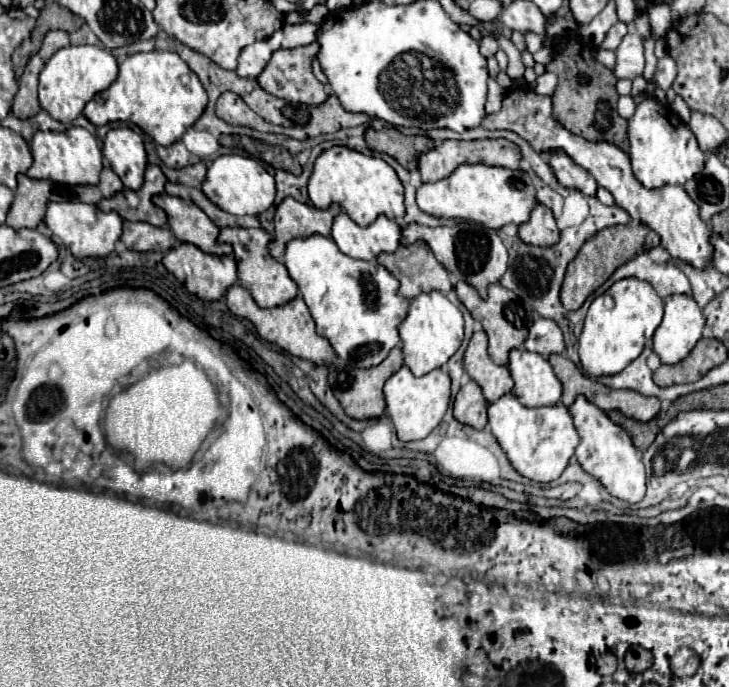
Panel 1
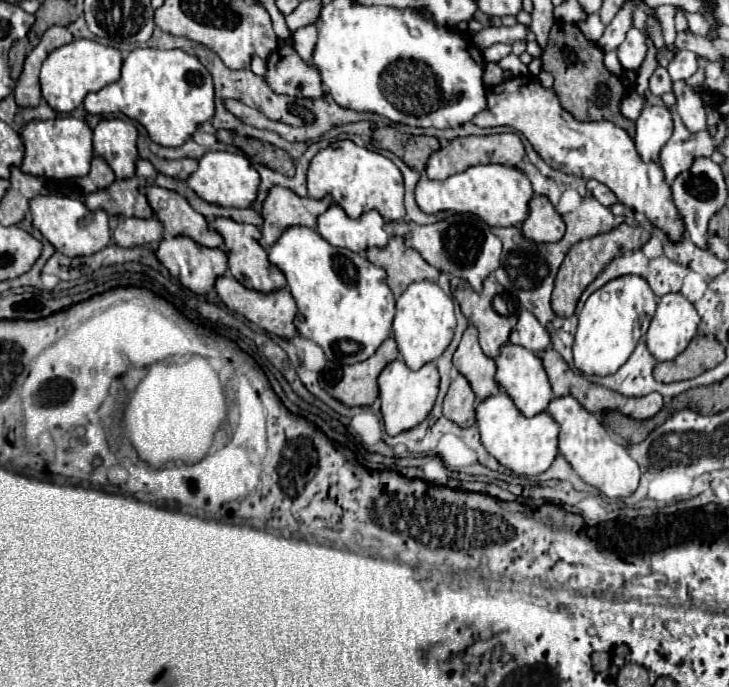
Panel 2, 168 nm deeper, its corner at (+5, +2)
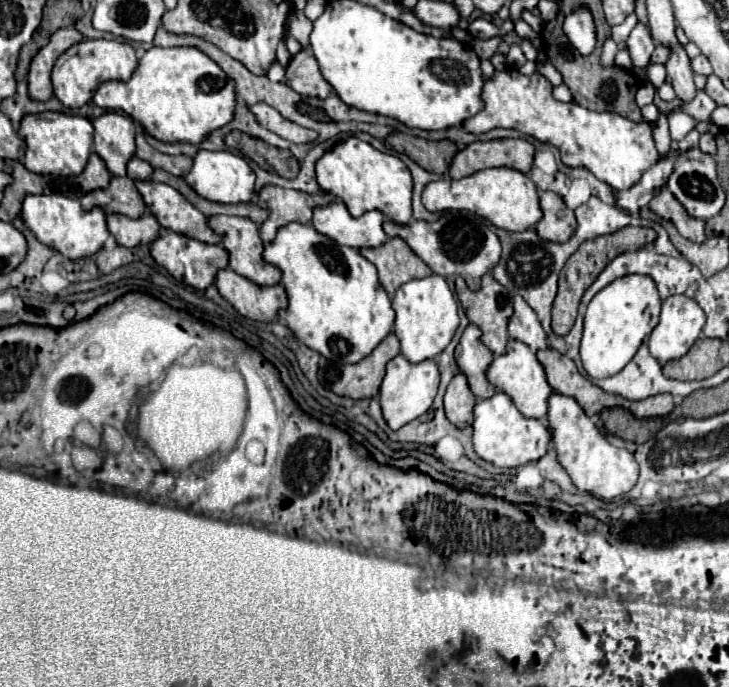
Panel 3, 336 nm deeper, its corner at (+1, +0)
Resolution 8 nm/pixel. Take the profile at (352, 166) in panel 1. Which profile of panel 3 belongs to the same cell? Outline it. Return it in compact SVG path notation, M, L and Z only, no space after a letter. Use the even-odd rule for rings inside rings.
M348 137L326 151L316 163L316 177L322 191L342 199L354 217L372 209L382 211L388 219L400 225L408 223L412 217L412 177L408 167L398 157L378 151L358 137Z

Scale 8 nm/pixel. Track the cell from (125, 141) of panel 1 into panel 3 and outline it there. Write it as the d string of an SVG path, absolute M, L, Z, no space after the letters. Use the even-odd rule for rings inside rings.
M116 111L94 119L94 151L112 175L126 175L126 163L134 157L134 121Z

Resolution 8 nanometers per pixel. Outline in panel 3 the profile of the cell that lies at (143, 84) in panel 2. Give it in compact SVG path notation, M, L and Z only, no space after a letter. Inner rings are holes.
M152 47L148 49L134 75L128 81L106 81L94 93L94 103L102 109L124 111L134 121L142 123L144 129L164 143L202 143L208 133L228 125L236 109L234 81L198 47Z

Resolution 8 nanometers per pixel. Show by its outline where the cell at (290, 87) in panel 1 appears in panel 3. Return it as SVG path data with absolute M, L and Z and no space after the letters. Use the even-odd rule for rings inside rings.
M308 49L290 59L290 65L286 67L286 81L296 93L318 99L326 99L332 91L330 83L326 83L326 79L322 77L312 51Z

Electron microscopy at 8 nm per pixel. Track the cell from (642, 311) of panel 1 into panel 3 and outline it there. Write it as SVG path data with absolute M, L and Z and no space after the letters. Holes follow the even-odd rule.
M624 275L594 295L584 315L584 335L580 357L592 379L612 377L622 371L636 355L644 337L652 333L660 317L660 295L648 275Z

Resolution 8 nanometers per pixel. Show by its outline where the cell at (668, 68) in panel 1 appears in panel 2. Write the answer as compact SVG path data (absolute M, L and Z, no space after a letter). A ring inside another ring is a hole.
M680 51L670 63L668 63L668 73L672 77L672 81L680 81L680 79L686 79L690 75L694 75L694 69L698 69L698 63L696 63L696 53L692 51Z

